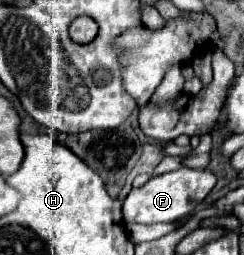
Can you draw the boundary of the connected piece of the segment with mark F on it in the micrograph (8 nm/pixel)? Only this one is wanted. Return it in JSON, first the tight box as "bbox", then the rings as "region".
{"bbox":[122,170,216,224],"region":[[[174,170],[150,178],[142,188],[132,190],[122,206],[126,222],[138,224],[156,224],[156,222],[174,222],[188,212],[192,212],[214,188],[216,176],[210,170]]]}

